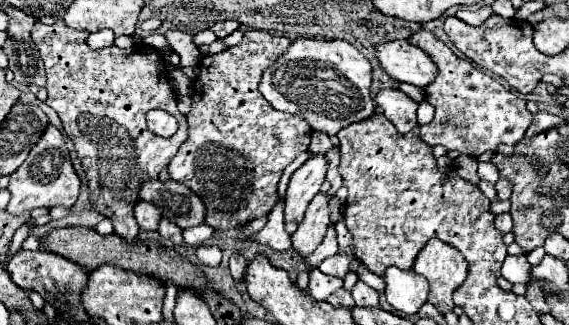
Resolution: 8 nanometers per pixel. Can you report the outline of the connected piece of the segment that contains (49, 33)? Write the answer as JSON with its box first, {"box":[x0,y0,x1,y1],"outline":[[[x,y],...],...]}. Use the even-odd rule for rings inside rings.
{"box":[31,21,187,239],"outline":[[[55,21],[45,25],[35,23],[31,37],[43,57],[47,69],[47,105],[57,111],[63,121],[65,133],[75,143],[77,155],[81,159],[83,171],[89,181],[89,201],[93,209],[113,221],[115,233],[127,239],[137,239],[139,225],[133,215],[133,207],[139,201],[139,189],[147,179],[159,179],[159,173],[175,157],[177,149],[187,137],[187,117],[177,111],[177,95],[169,83],[169,69],[157,49],[137,43],[129,49],[119,49],[115,45],[105,49],[91,49],[87,45],[87,29],[71,29],[65,21]],[[149,109],[163,109],[178,121],[178,129],[173,137],[159,137],[147,129],[145,113]]]}

